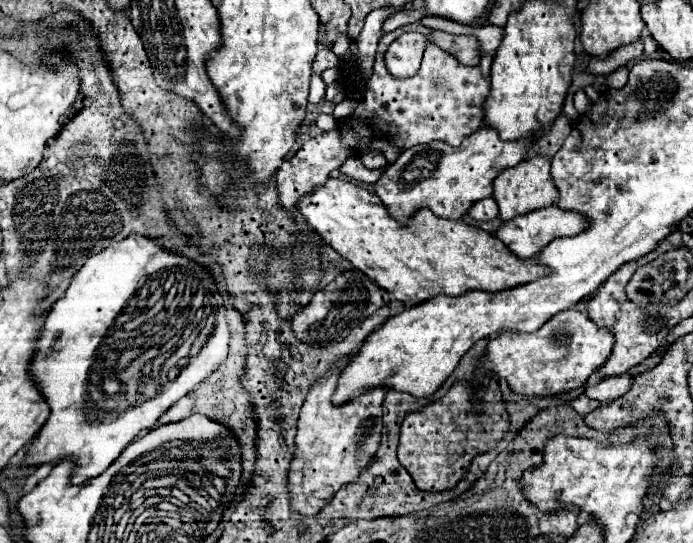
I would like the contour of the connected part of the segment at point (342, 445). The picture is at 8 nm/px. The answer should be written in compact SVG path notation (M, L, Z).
M348 356L336 358L332 370L314 380L300 410L296 434L298 450L292 460L288 482L292 510L304 516L314 516L334 496L334 492L340 490L340 486L354 482L358 474L366 468L366 464L370 464L372 456L380 446L382 400L386 396L386 388L368 388L360 396L344 404L332 402L332 394L336 392L336 384L348 362Z

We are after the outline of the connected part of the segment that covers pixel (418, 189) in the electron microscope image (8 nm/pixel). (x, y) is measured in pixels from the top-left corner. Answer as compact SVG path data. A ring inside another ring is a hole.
M480 126L476 132L466 136L458 148L452 148L446 142L420 144L404 150L396 162L386 168L382 178L376 182L374 192L400 222L406 222L406 218L422 206L428 206L442 218L458 220L474 202L492 196L492 180L500 170L524 160L530 144L532 138L504 142L492 126Z

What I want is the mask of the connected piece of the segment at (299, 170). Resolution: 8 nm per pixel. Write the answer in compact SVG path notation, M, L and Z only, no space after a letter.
M338 128L318 134L314 138L310 138L290 160L286 160L278 170L276 170L276 184L278 184L278 194L280 194L280 204L292 212L292 216L296 214L294 204L300 198L300 192L308 192L308 188L316 186L316 184L324 184L324 180L328 178L328 174L334 168L340 168L344 164L346 158L352 156L352 148L344 146L342 142L342 134Z

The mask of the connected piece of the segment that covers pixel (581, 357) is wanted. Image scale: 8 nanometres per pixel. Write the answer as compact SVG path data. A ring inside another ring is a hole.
M562 310L554 314L540 330L532 334L502 332L490 340L482 368L504 376L514 392L526 396L558 394L580 388L588 376L608 360L614 344L610 328L600 328L580 310Z

